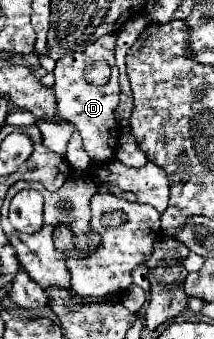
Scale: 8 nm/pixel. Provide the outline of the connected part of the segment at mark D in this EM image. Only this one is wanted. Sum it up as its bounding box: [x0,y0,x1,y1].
[54,33,120,163]

